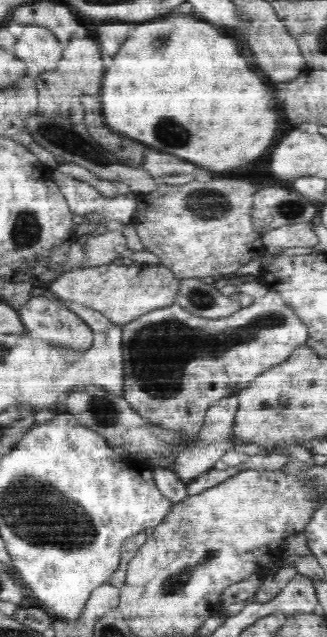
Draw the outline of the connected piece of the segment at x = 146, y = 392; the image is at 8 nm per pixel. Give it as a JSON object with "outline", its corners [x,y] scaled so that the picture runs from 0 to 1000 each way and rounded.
{"outline":[[[829,454],[694,499],[609,499],[532,474],[373,513],[382,626],[456,666],[532,680],[532,699],[508,711],[486,708],[440,719],[456,732],[498,736],[523,735],[541,716],[587,697],[639,639],[676,625],[725,620],[826,575],[884,562],[948,529],[920,491],[872,473],[859,457]]]}

